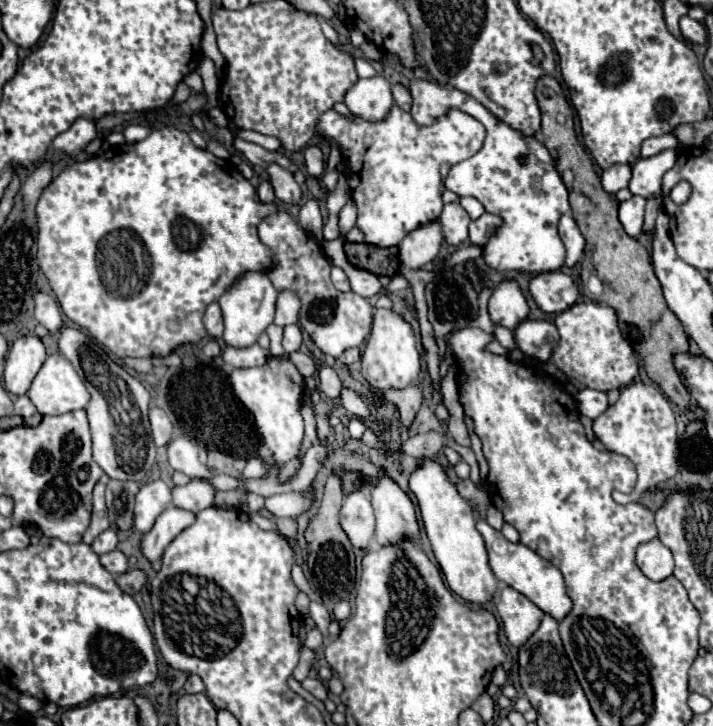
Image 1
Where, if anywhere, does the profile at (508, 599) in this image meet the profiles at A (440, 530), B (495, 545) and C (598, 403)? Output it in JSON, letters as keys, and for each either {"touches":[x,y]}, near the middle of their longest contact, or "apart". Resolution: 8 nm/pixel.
{"A":{"touches":[497,592]},"B":{"touches":[526,596]},"C":"apart"}

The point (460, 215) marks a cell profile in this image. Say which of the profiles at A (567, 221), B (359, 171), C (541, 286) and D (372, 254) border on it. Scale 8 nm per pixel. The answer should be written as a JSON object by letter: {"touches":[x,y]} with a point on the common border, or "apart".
{"A":"apart","B":{"touches":[441,212]},"C":"apart","D":"apart"}

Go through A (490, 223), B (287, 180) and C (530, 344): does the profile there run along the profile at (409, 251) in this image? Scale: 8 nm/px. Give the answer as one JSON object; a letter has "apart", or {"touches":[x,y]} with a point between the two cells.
{"A":"apart","B":"apart","C":"apart"}

